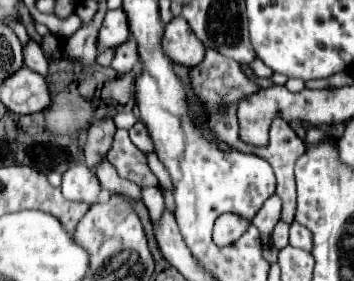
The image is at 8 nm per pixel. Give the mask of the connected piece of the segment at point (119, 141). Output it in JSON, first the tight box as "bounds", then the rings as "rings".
{"bounds":[106,130,156,186],"rings":[[[118,130],[112,142],[112,148],[106,154],[108,162],[112,162],[118,174],[126,180],[136,182],[138,186],[156,186],[156,176],[150,172],[146,164],[144,152],[140,152],[128,138],[128,130]]]}

